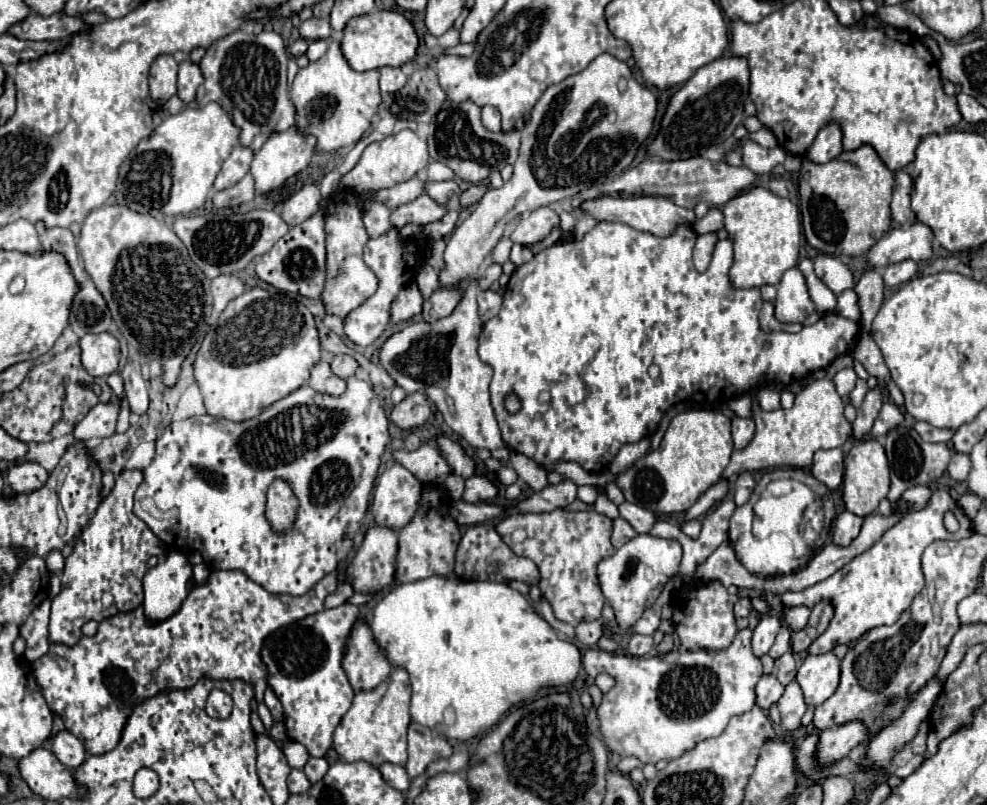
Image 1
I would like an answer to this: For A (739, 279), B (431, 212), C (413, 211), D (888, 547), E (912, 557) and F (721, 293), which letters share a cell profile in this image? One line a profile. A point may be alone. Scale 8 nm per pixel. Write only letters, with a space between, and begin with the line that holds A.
A
B C
D E
F

